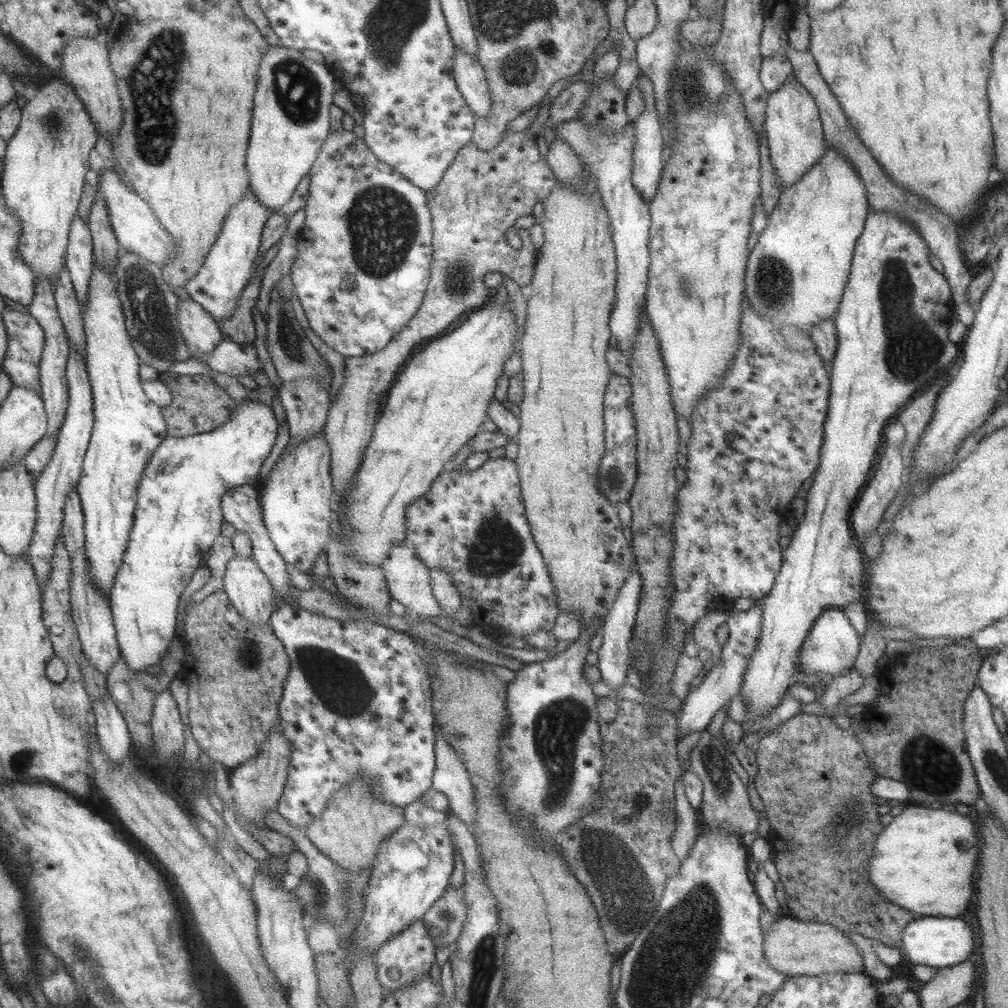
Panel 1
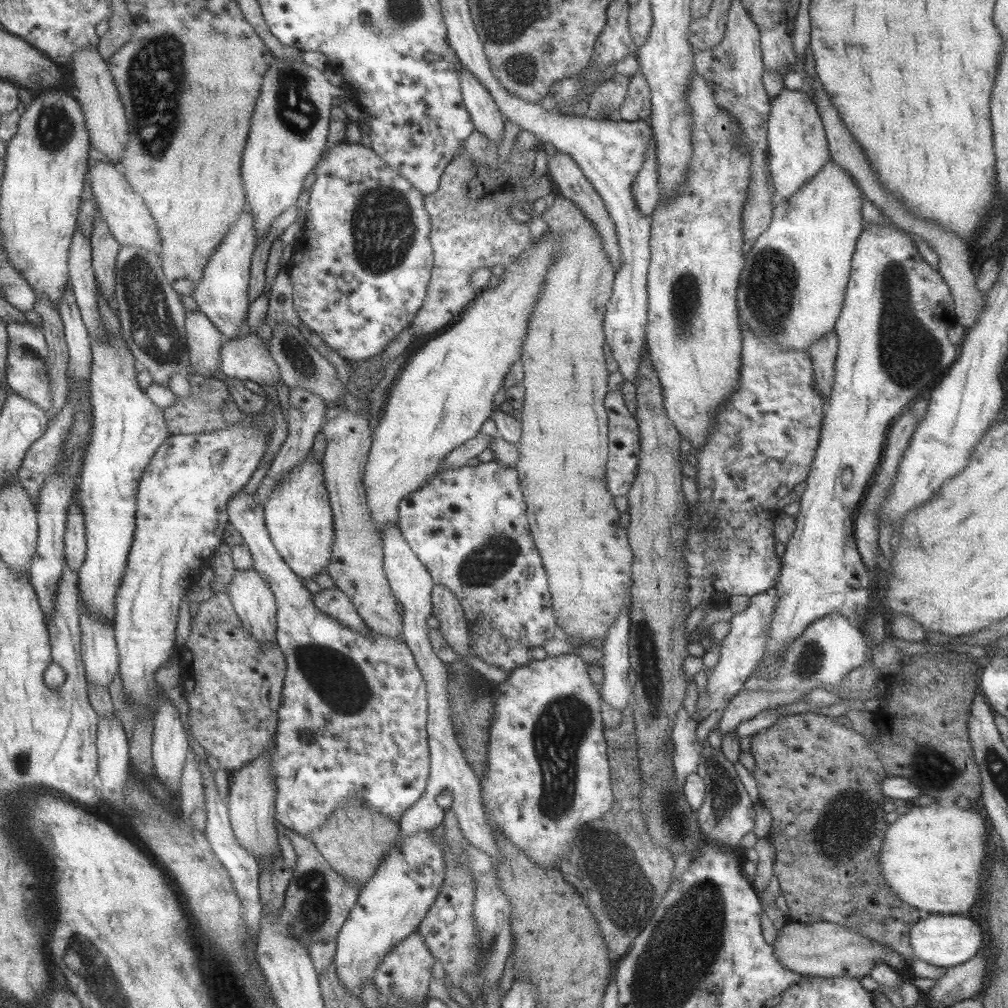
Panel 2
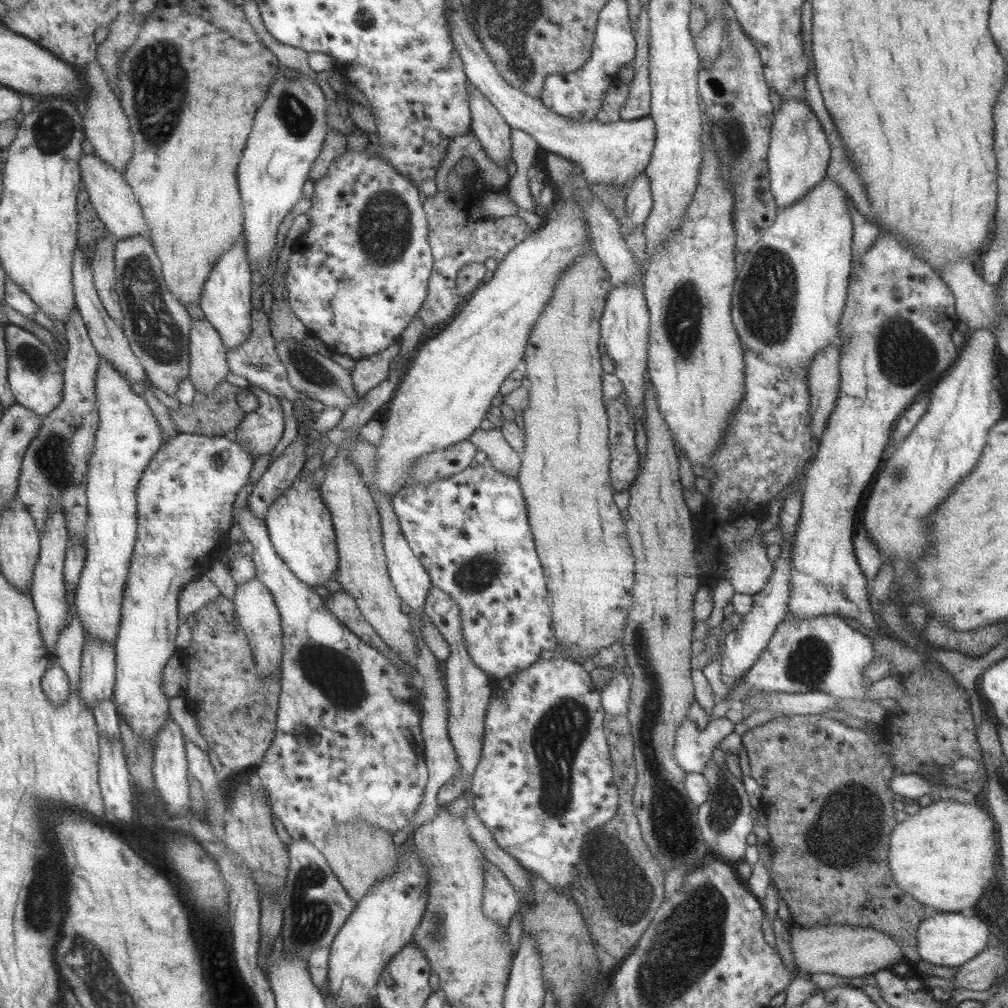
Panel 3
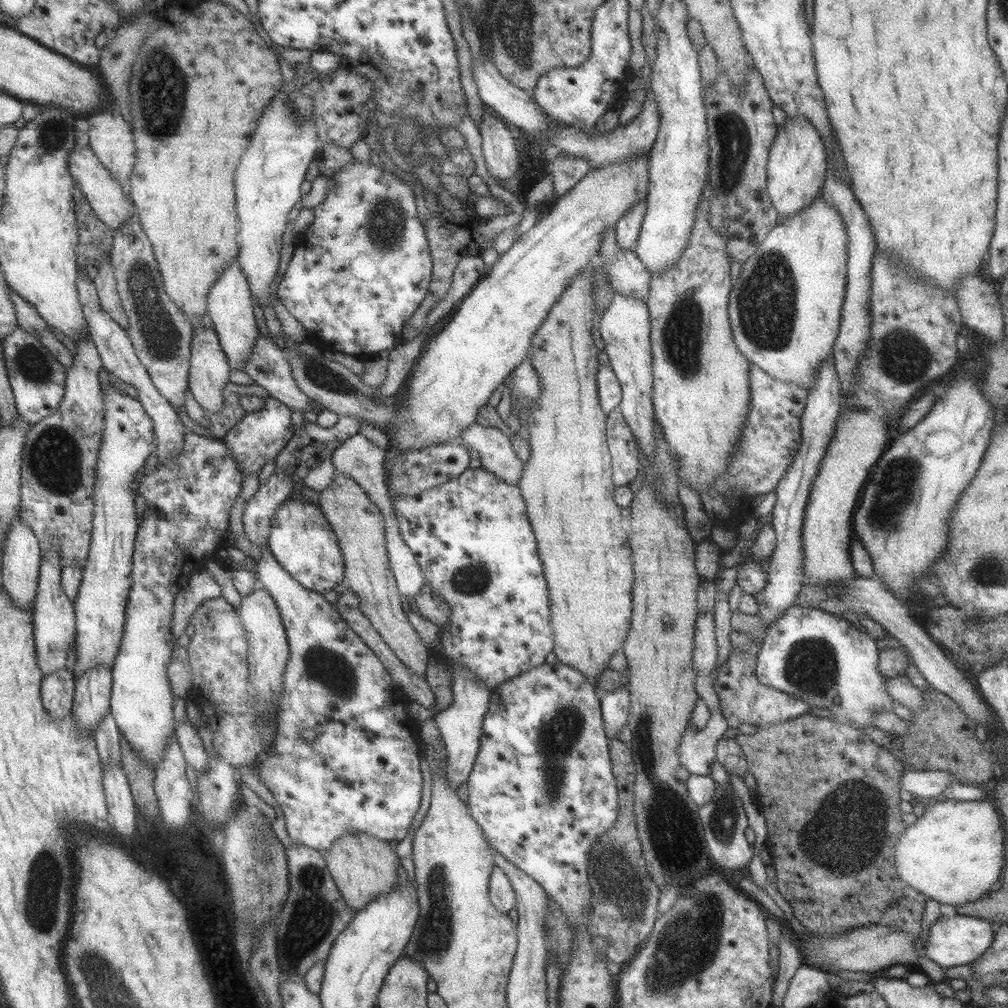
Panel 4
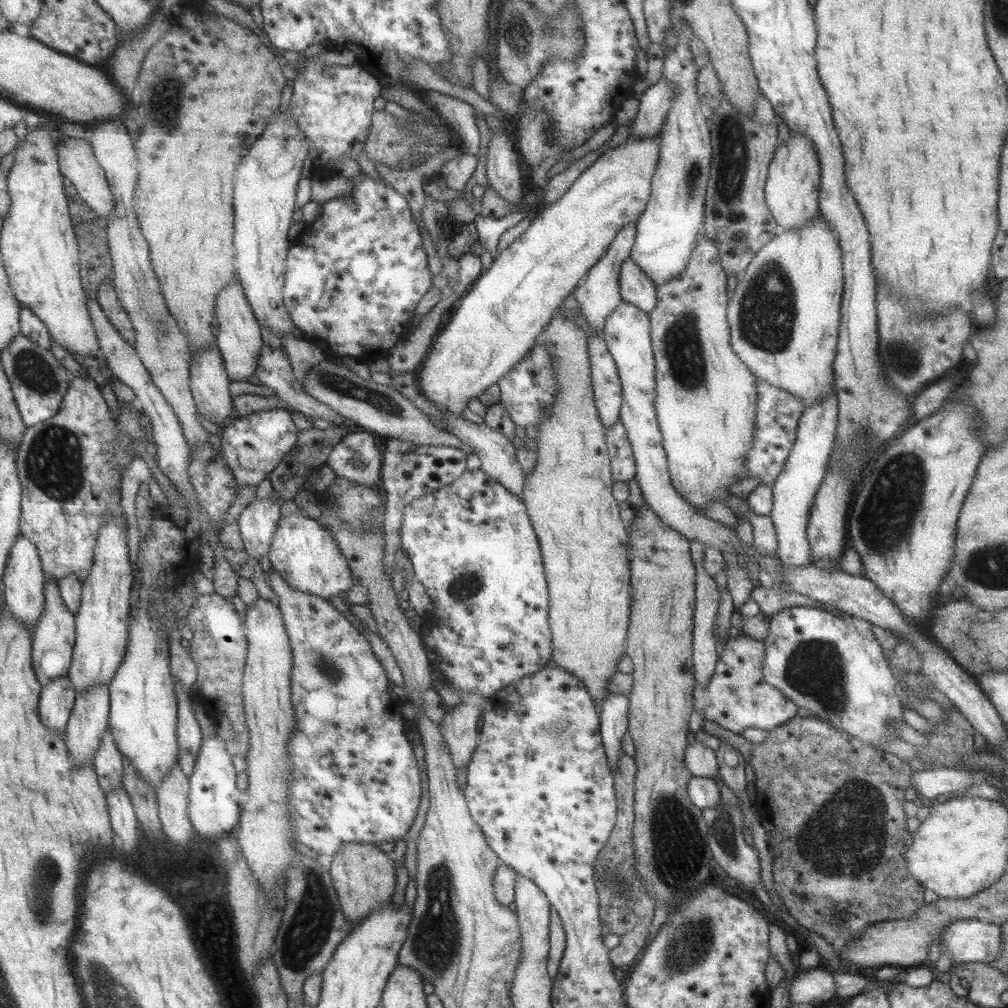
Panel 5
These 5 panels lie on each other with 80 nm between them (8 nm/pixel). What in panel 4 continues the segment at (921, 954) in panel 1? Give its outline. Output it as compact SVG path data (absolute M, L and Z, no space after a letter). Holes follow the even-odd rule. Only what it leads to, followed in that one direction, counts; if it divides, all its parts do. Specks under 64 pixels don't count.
M947 912L930 925L928 928L928 939L923 944L923 947L926 950L927 958L930 958L935 964L945 969L976 961L985 954L992 941L992 926L986 920Z

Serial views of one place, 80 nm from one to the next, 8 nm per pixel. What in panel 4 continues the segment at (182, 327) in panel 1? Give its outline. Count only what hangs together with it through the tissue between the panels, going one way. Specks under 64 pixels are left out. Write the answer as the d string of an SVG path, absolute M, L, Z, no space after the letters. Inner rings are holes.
M203 326L194 330L190 342L190 363L188 368L188 391L205 413L217 413L223 407L223 387L229 383L228 360L218 343L216 332Z

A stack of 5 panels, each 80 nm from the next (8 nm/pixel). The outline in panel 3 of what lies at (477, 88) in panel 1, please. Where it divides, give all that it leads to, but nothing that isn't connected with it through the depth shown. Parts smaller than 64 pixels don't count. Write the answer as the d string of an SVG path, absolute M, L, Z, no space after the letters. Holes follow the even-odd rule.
M471 85L471 88L473 90L468 94L468 107L473 135L480 142L485 154L497 166L506 169L505 163L511 154L511 127L475 86Z

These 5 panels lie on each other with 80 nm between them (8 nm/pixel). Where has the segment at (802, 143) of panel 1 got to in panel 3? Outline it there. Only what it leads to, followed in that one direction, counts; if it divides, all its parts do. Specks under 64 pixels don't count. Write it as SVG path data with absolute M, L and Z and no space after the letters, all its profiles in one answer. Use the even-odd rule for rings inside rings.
M784 100L780 104L779 111L774 112L768 147L766 167L776 208L791 206L796 200L809 193L813 187L819 185L826 177L825 169L827 162L829 162L829 145L821 125L819 125L819 121L817 121L817 117L809 105L798 102L798 100Z

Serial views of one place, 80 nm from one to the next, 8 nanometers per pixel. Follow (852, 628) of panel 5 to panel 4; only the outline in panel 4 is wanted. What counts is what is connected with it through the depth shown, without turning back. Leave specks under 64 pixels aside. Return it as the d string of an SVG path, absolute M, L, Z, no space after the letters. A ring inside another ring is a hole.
M797 605L786 608L766 630L765 637L755 658L756 675L761 684L770 686L779 692L804 700L815 708L825 708L834 716L834 720L855 724L857 729L872 726L874 712L878 710L892 711L894 700L887 694L886 680L879 670L877 658L880 649L877 642L865 631L859 631L843 617L811 607Z

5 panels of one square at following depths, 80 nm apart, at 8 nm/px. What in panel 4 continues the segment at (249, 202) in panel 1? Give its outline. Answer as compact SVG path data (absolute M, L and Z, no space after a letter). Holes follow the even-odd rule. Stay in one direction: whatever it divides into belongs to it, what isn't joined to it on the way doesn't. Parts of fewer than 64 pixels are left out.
M234 260L224 268L221 276L212 284L207 295L206 314L213 322L213 330L218 336L229 368L238 370L242 362L249 358L257 340L258 329L253 319L253 302L245 275L240 271L238 261Z

